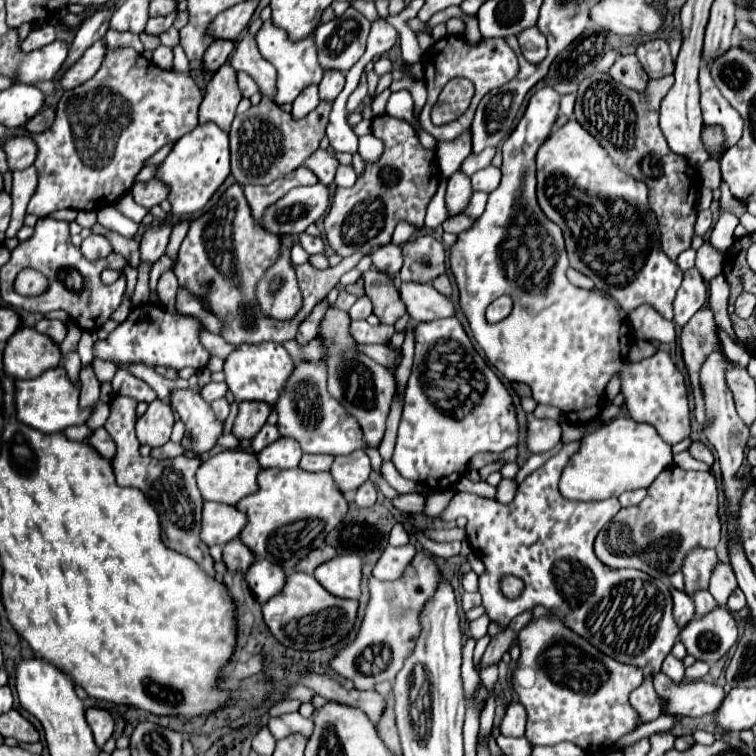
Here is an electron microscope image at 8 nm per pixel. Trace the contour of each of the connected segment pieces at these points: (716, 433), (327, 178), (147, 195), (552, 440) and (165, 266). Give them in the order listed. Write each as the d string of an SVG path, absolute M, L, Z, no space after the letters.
M713 352L713 356L709 356L709 360L705 362L705 368L701 368L701 384L703 384L703 392L705 392L705 410L707 410L707 418L703 422L703 432L707 436L707 440L713 444L713 448L717 450L719 462L721 462L721 472L723 472L723 486L725 486L725 496L729 500L731 512L737 514L737 496L741 494L741 488L745 484L741 484L741 478L737 476L737 470L741 468L741 462L745 458L743 450L749 438L749 428L745 428L745 424L741 424L741 418L735 412L735 404L733 404L733 396L729 392L729 388L725 388L725 360L719 352Z
M317 150L313 156L309 156L309 160L305 160L305 166L309 170L315 172L315 176L319 178L319 182L323 184L331 184L339 166L339 160L335 156L331 156L327 150Z
M153 178L149 182L137 182L131 190L131 196L137 204L141 204L145 208L151 208L151 206L163 202L169 196L169 188L161 180Z
M527 414L527 446L533 454L547 452L561 442L561 428L555 420L537 420Z
M165 254L156 263L153 264L149 279L150 290L156 290L157 283L161 274L165 271L170 270L172 266L173 261Z

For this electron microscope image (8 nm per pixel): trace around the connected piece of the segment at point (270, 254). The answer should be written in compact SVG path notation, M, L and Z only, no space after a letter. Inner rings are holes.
M233 184L221 194L219 202L213 208L209 208L203 216L193 220L179 248L177 264L173 272L179 278L179 284L183 288L191 290L201 300L207 298L209 306L215 308L217 316L221 316L221 320L225 322L223 338L227 342L235 346L259 344L259 342L283 344L287 340L295 340L299 324L329 294L329 290L337 286L339 278L357 266L363 254L357 252L345 258L339 266L333 266L329 270L317 270L311 264L295 266L305 304L303 304L303 310L293 320L287 320L287 322L265 320L265 316L261 316L261 310L257 308L257 302L255 302L255 284L263 276L265 268L273 264L273 260L277 260L277 256L279 256L279 236L269 234L257 226L257 222L249 212L247 200L243 196L243 186ZM219 306L221 306L221 312L217 310Z

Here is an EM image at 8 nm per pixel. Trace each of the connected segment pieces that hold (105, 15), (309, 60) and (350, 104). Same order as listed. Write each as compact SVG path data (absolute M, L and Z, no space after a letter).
M101 8L101 12L93 12L89 18L85 18L85 22L79 26L77 30L77 36L71 44L71 50L69 50L69 56L67 60L61 64L55 80L59 82L61 76L83 56L83 52L97 40L101 40L105 36L105 32L109 30L109 16L113 14L111 8Z
M265 20L261 30L257 32L257 44L259 44L259 52L263 54L265 60L269 60L275 70L277 70L277 94L275 94L275 102L281 106L285 102L293 102L303 88L307 88L309 84L319 84L323 78L323 68L317 60L317 44L315 44L315 32L309 34L305 40L289 40L287 32L279 26L273 24L273 20Z
M365 74L361 76L361 82L359 82L359 86L357 86L357 90L349 96L349 100L347 100L347 116L349 114L353 114L361 104L363 104L363 100L367 98L367 78L365 78Z

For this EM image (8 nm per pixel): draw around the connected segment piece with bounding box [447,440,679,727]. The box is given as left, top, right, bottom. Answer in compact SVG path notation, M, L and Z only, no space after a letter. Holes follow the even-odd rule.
M579 440L563 444L551 460L519 484L511 504L505 506L497 500L457 492L447 510L459 512L459 516L469 520L467 540L475 554L479 550L479 558L487 568L487 572L479 576L479 592L491 620L497 620L497 624L505 628L517 614L543 604L603 654L643 670L641 686L629 696L639 716L639 727L661 714L653 678L661 672L665 656L677 642L679 626L673 620L673 600L663 580L651 578L641 570L613 570L601 564L593 552L593 540L619 512L619 500L575 502L563 498L557 490L557 478L561 478L565 464L579 450L579 444ZM509 574L521 578L525 584L521 594L513 600L501 592L501 580Z

